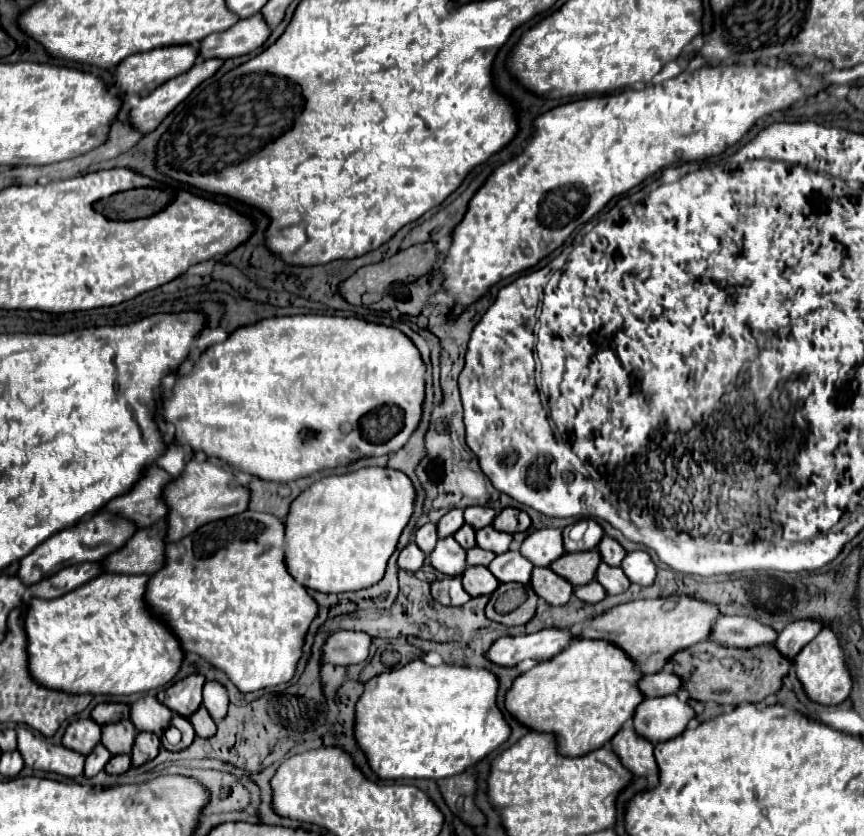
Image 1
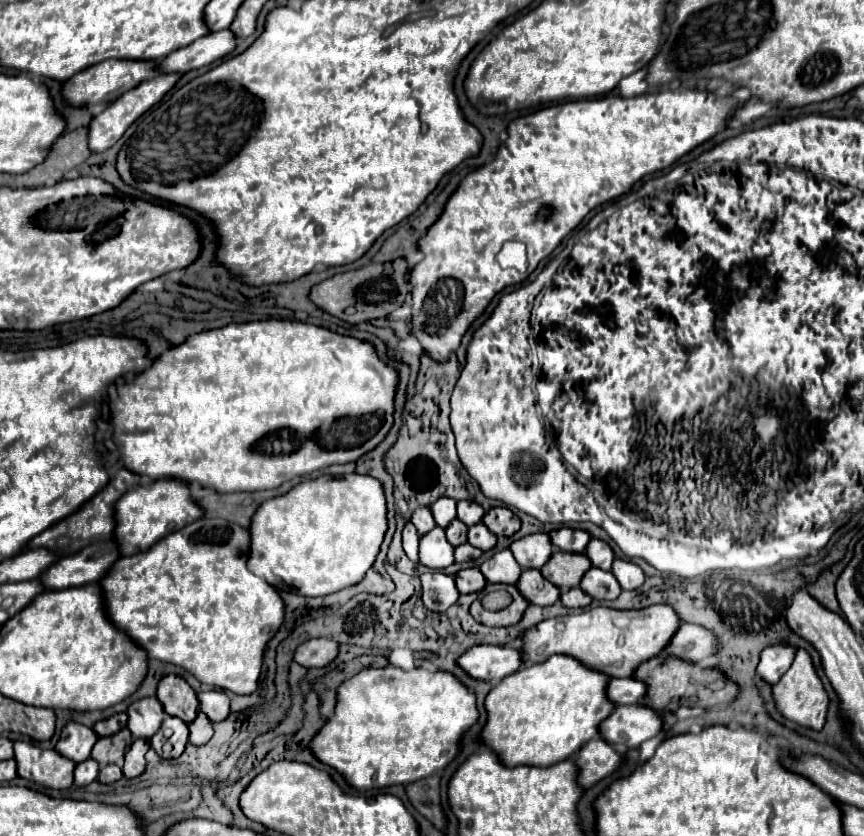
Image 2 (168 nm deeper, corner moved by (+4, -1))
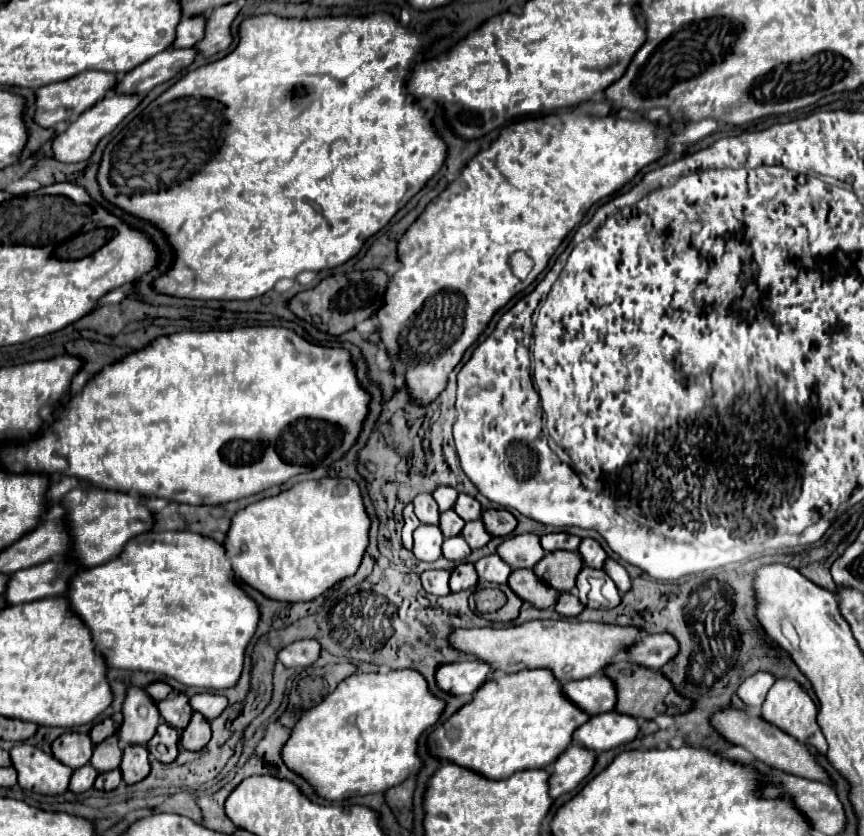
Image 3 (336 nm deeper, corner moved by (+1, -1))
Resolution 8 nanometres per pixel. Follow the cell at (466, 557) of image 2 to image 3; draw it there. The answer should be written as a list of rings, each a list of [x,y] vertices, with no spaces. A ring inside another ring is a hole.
[[[462,536],[456,538],[446,538],[442,544],[442,556],[446,560],[454,560],[454,562],[462,562],[470,556],[470,546],[466,544],[466,540]]]

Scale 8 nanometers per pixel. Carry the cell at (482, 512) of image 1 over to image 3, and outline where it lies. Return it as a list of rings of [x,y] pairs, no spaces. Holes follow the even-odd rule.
[[[460,494],[456,504],[454,504],[454,510],[456,514],[462,518],[462,520],[480,520],[482,516],[482,508],[480,508],[480,502],[468,494]]]

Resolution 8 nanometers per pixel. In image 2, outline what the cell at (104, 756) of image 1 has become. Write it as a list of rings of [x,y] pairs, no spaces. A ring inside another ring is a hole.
[[[89,758],[85,762],[79,762],[77,768],[75,768],[75,784],[77,786],[87,786],[97,778],[97,774],[99,774],[99,764],[93,758]]]

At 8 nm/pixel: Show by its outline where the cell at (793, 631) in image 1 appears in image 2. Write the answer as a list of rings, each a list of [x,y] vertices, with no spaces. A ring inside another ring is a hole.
[[[773,644],[761,652],[761,662],[757,666],[757,674],[771,682],[777,684],[779,678],[787,672],[787,668],[793,664],[797,648],[791,644]]]

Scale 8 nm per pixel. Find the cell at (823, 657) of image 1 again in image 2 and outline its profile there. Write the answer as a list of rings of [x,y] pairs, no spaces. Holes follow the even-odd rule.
[[[797,650],[795,662],[791,668],[781,676],[781,680],[773,686],[773,698],[785,718],[789,718],[795,724],[801,724],[805,728],[821,730],[825,720],[827,720],[827,710],[829,710],[829,696],[823,688],[821,678],[817,676],[815,664],[811,660],[811,654],[807,650]]]

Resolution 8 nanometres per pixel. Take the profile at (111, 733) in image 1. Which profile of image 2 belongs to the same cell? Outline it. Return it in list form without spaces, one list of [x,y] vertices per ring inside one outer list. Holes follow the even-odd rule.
[[[123,728],[113,736],[99,738],[95,748],[93,748],[93,752],[91,752],[91,758],[97,760],[101,766],[105,766],[105,764],[121,766],[123,758],[125,758],[125,752],[127,752],[131,742],[133,742],[131,732],[127,728]]]

